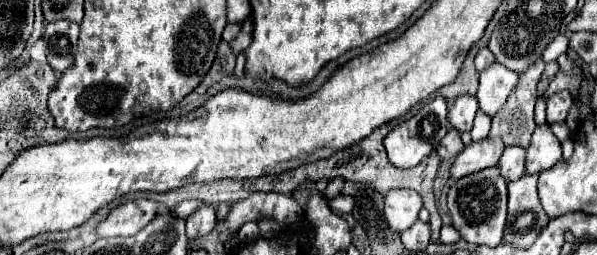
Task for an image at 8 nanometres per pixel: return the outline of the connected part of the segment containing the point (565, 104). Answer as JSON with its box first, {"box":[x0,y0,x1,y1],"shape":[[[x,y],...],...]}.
{"box":[546,90,574,124],"shape":[[[562,90],[562,92],[556,92],[554,96],[550,96],[546,100],[546,114],[548,114],[548,124],[556,124],[556,122],[564,122],[564,118],[568,116],[570,108],[572,108],[574,100],[570,96],[568,90]]]}

